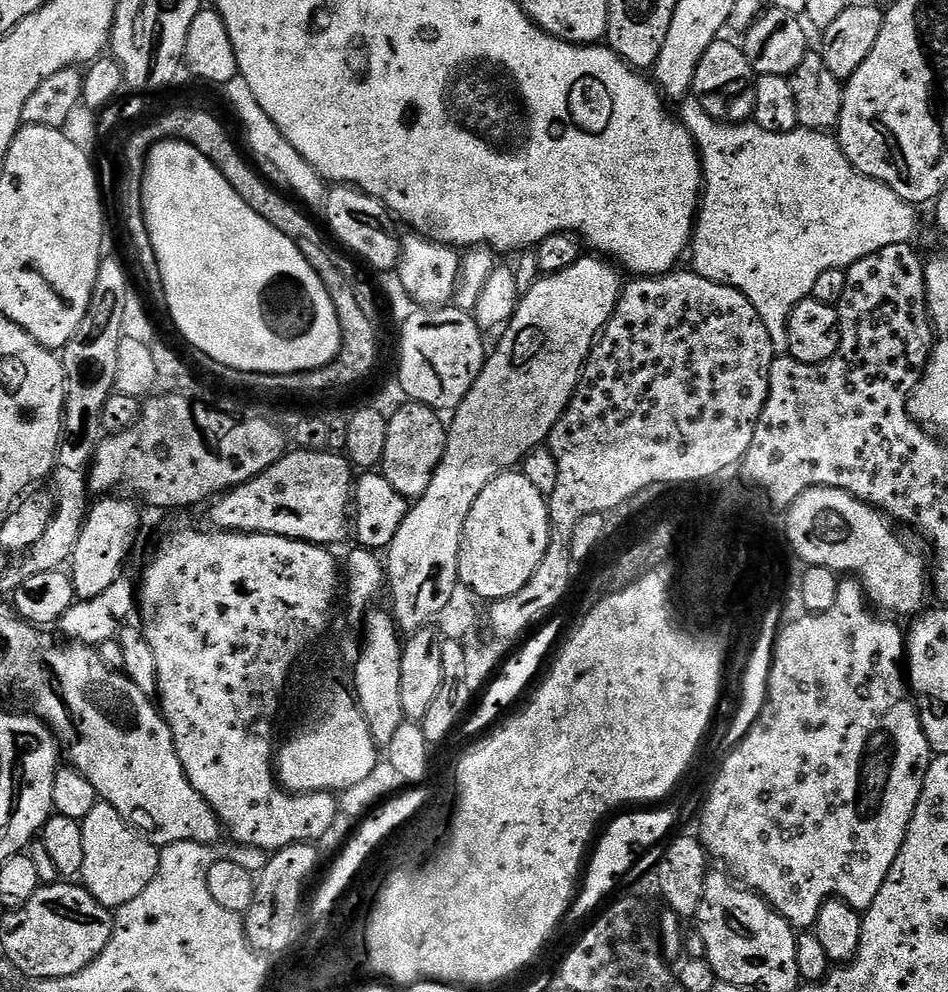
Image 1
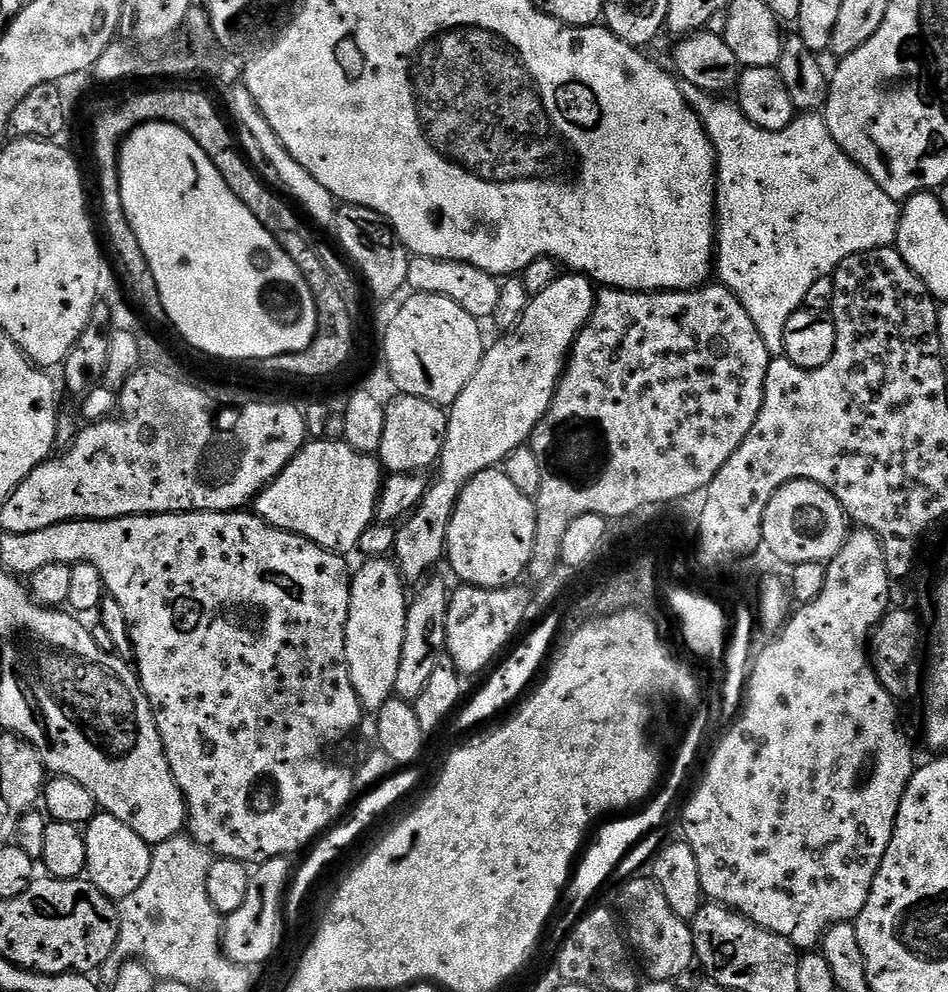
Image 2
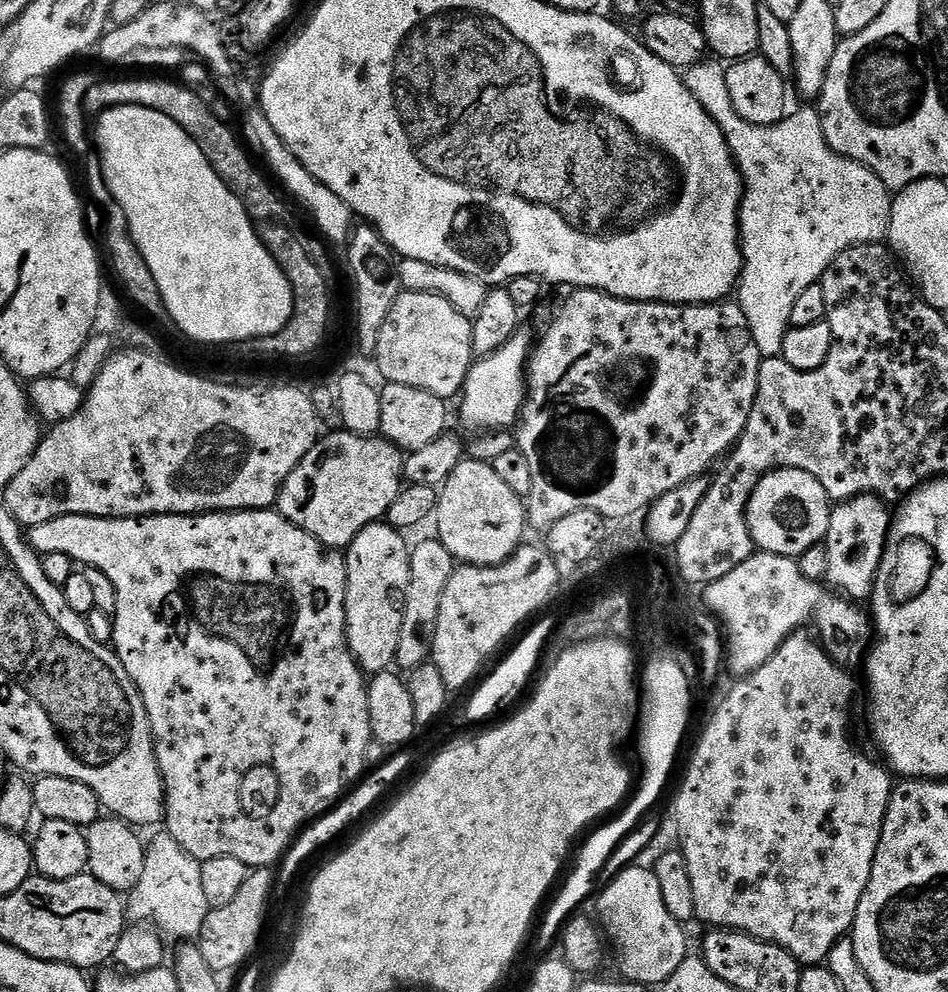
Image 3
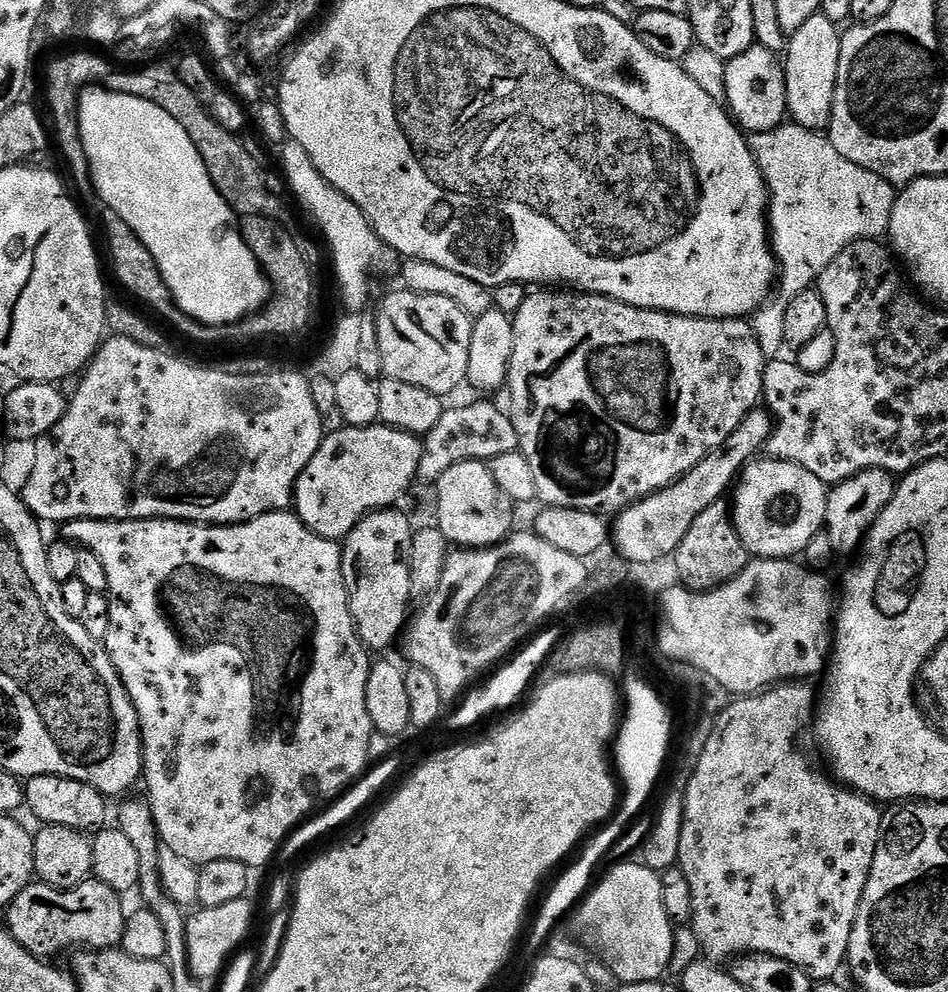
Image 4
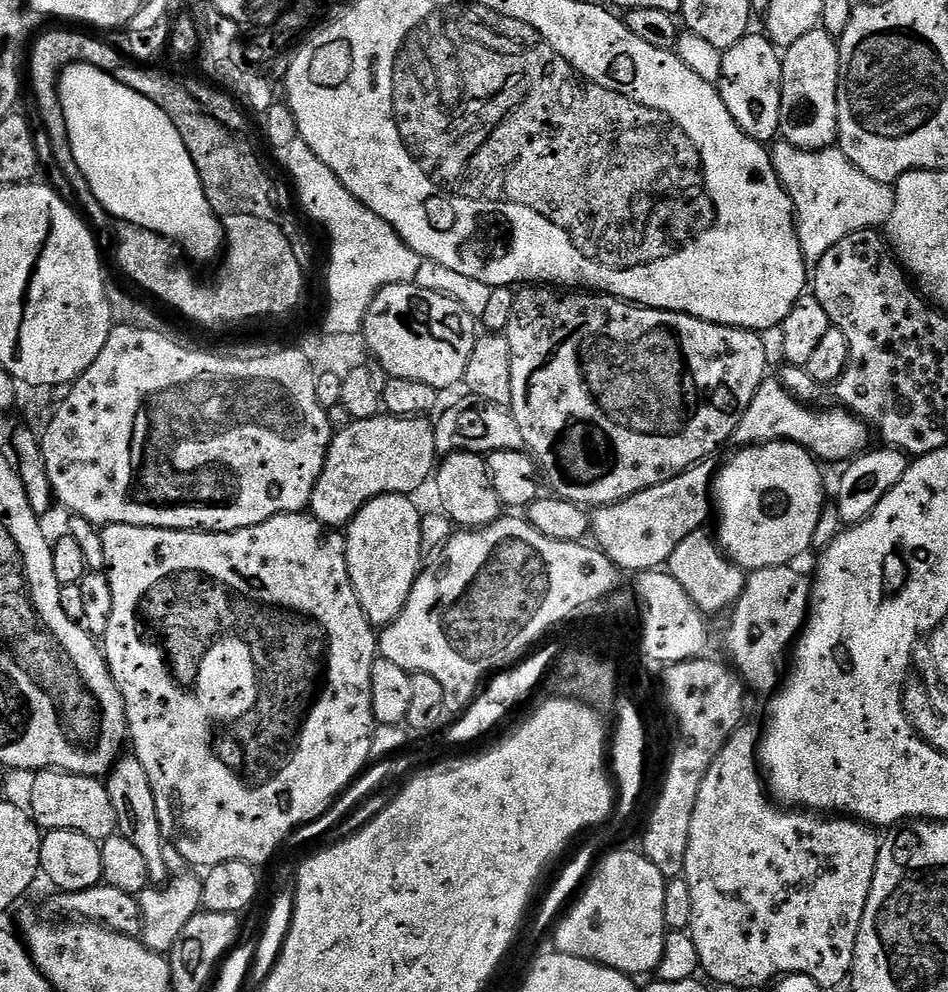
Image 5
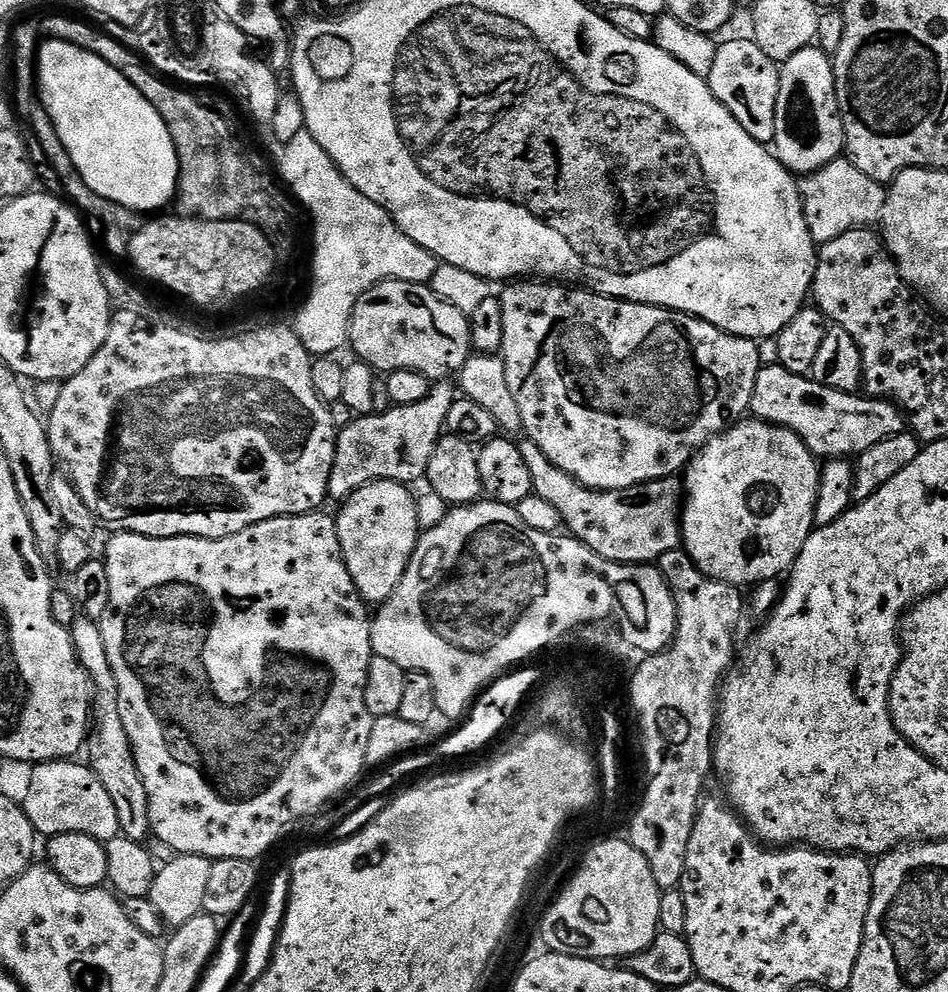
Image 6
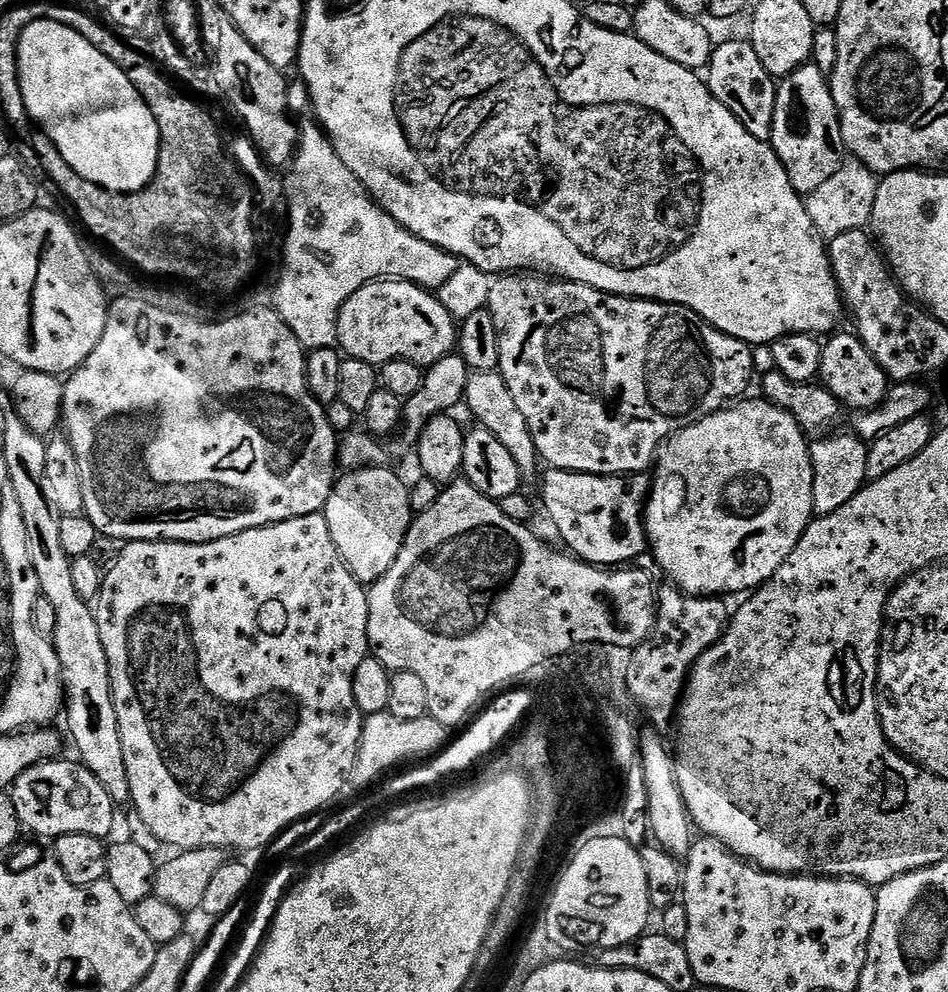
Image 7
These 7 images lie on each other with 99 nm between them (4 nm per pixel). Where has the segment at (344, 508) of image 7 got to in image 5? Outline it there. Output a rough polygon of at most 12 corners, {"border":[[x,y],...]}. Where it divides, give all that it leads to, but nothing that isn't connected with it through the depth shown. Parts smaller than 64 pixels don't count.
{"border":[[379,496],[348,525],[350,582],[373,626],[420,575],[421,509]]}

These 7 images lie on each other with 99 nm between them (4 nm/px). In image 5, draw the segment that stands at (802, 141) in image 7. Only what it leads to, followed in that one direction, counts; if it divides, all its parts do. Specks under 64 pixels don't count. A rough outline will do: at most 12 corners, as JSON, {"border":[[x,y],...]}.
{"border":[[810,30],[783,53],[783,143],[833,147],[840,45]]}

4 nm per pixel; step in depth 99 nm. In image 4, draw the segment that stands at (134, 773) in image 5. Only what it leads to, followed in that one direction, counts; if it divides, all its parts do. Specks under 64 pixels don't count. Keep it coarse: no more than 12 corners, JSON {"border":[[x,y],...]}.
{"border":[[128,800],[118,827],[138,853],[143,907],[166,934],[166,960],[188,963],[188,916],[168,900],[151,803]]}

